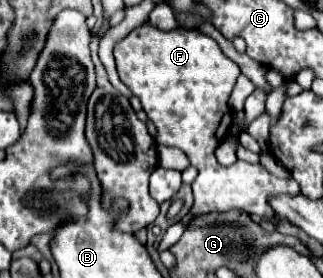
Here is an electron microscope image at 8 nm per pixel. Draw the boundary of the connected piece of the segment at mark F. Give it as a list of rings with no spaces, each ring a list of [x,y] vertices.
[[[150,23],[136,27],[130,31],[116,47],[114,47],[114,57],[116,57],[116,67],[120,81],[140,99],[142,109],[146,111],[148,119],[156,125],[156,141],[166,147],[178,147],[186,153],[190,159],[190,165],[198,169],[198,177],[192,183],[194,189],[194,207],[192,213],[206,213],[206,211],[228,211],[228,209],[242,209],[250,215],[260,215],[260,217],[272,217],[274,213],[270,211],[270,205],[266,199],[274,193],[290,191],[298,193],[300,187],[294,179],[278,179],[270,175],[261,164],[251,164],[238,160],[237,164],[224,167],[218,163],[214,151],[216,147],[230,135],[232,123],[234,123],[234,113],[228,105],[228,97],[234,89],[234,83],[240,75],[240,67],[228,59],[220,45],[208,37],[202,31],[182,31],[182,29],[172,29],[172,31],[162,31]]]

